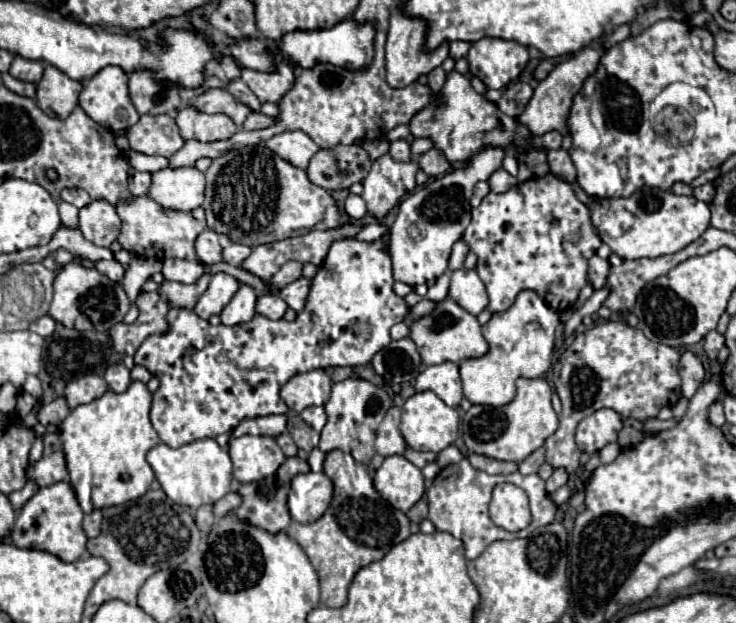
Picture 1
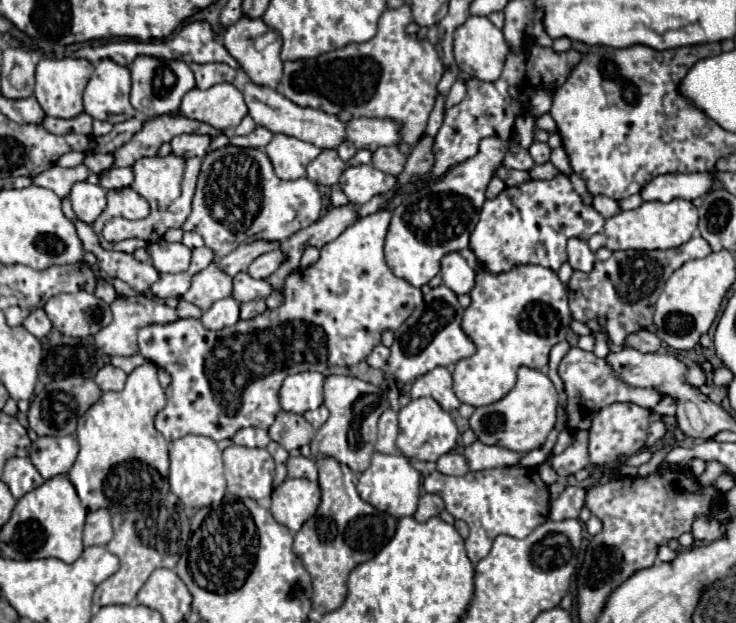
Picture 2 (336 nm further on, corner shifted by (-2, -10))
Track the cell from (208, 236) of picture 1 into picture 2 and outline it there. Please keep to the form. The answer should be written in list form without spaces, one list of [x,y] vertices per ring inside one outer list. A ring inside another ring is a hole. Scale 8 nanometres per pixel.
[[[158,240],[150,244],[150,256],[152,264],[158,272],[184,272],[190,264],[192,250],[186,248],[182,242],[170,244],[166,240]]]

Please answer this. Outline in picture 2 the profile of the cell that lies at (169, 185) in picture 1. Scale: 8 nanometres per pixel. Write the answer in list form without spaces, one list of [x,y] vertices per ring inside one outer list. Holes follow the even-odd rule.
[[[176,154],[146,156],[136,160],[132,172],[134,172],[132,188],[148,200],[150,214],[142,220],[110,220],[102,230],[108,242],[120,242],[124,238],[142,238],[146,242],[156,242],[164,236],[166,230],[180,228],[190,214],[190,202],[200,172],[200,158],[180,158]]]

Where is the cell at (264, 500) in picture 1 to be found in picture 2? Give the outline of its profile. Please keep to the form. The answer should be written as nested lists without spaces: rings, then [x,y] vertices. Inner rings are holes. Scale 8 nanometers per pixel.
[[[290,456],[286,460],[286,468],[288,468],[290,478],[308,478],[312,482],[318,480],[318,468],[316,468],[316,462],[312,458],[304,458],[304,456],[292,458]]]

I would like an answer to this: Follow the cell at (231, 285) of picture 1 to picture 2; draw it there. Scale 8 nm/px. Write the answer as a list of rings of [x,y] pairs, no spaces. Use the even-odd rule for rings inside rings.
[[[206,268],[192,276],[190,290],[182,296],[186,302],[196,304],[200,310],[208,310],[212,302],[228,298],[232,294],[232,278],[218,268]]]

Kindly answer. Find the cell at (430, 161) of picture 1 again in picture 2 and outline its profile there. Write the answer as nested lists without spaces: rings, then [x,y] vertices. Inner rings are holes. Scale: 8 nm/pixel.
[[[380,146],[378,150],[372,152],[372,166],[386,174],[398,176],[404,170],[404,164],[406,154],[402,154],[396,146]]]

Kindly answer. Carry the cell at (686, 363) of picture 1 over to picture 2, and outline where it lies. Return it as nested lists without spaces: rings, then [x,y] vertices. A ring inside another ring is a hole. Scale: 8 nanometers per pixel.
[[[640,330],[640,332],[626,336],[626,346],[632,346],[640,352],[656,352],[656,350],[660,350],[662,340],[648,330]]]

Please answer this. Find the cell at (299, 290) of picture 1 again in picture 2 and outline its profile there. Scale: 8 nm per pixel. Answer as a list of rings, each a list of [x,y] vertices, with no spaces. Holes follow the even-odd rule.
[[[240,272],[234,276],[232,298],[238,302],[250,302],[250,300],[266,298],[270,292],[272,292],[272,286],[266,280],[256,280],[246,272]]]

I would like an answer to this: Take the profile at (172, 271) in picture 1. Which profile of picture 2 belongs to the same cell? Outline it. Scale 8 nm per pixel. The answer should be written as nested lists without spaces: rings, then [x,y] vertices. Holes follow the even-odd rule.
[[[188,272],[178,274],[160,274],[156,284],[150,286],[150,292],[158,298],[180,298],[190,288]]]

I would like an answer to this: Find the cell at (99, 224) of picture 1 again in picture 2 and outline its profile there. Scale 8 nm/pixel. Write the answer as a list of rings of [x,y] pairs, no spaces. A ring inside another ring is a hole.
[[[76,182],[70,190],[70,202],[76,216],[86,224],[92,224],[106,208],[106,190],[98,184]]]

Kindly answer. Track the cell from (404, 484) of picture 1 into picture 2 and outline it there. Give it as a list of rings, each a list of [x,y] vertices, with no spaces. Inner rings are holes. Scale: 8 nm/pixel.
[[[374,452],[370,466],[360,474],[356,490],[360,498],[382,512],[388,512],[394,518],[414,516],[418,498],[420,498],[420,472],[410,464],[410,460],[402,454],[382,454]]]

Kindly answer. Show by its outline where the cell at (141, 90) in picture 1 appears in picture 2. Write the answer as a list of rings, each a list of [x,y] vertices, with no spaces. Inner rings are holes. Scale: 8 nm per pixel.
[[[138,56],[132,62],[130,72],[132,72],[130,102],[146,118],[176,112],[178,106],[180,106],[182,96],[196,86],[190,66],[182,60],[156,60],[154,56]]]

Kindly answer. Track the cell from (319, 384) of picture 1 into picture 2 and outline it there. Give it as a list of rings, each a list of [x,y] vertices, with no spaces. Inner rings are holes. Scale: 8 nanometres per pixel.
[[[300,372],[300,374],[288,376],[282,382],[282,388],[280,388],[278,396],[280,396],[280,406],[286,412],[304,414],[306,410],[316,410],[324,400],[324,376],[320,372]]]

